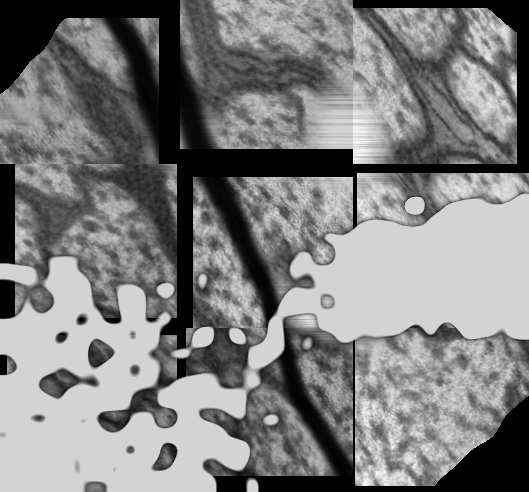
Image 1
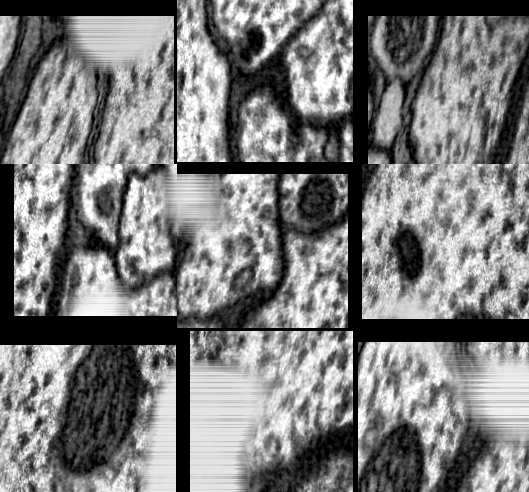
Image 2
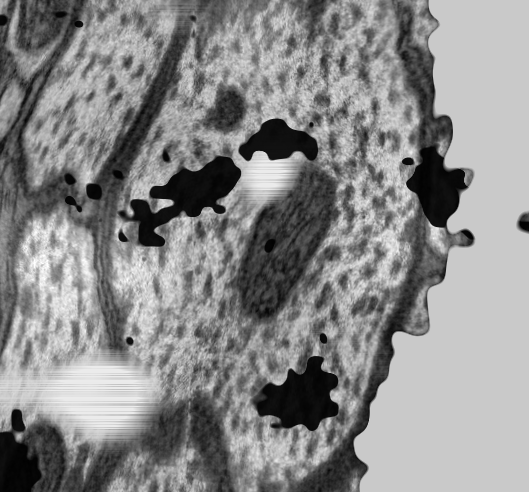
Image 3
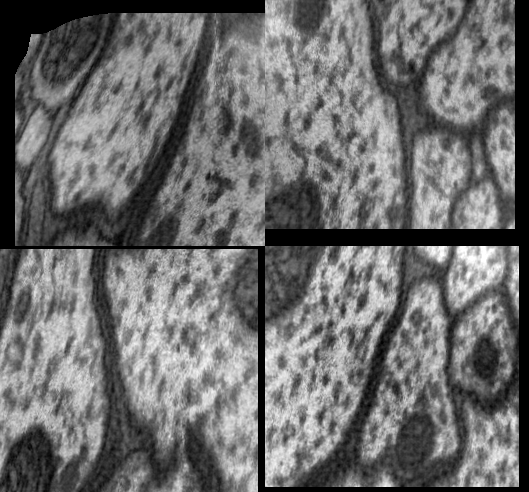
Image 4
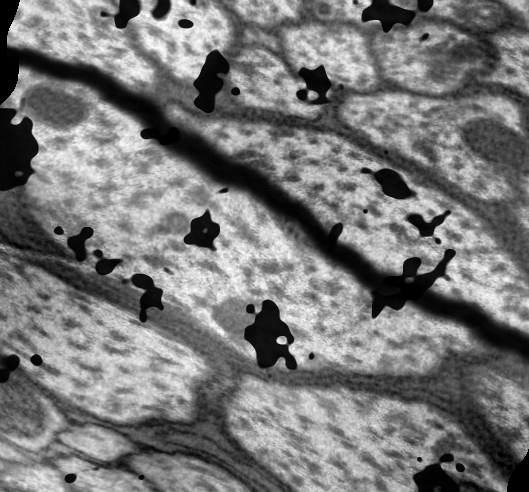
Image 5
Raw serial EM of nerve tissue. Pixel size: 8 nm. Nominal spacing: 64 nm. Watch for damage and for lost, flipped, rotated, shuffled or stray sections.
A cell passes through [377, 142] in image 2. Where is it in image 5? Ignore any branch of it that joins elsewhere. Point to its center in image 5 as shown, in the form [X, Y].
[100, 443]

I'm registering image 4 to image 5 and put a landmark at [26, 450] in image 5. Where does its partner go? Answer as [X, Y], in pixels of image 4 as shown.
[31, 83]

